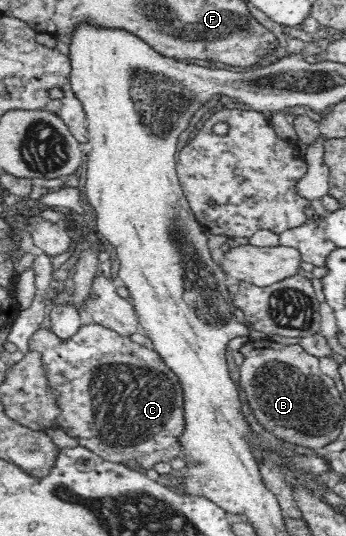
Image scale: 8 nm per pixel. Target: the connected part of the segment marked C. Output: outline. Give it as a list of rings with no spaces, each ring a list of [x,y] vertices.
[[[98,324],[82,325],[74,336],[65,341],[44,328],[33,332],[28,341],[29,350],[40,353],[49,386],[55,390],[55,405],[59,406],[60,412],[55,420],[57,427],[76,438],[80,446],[95,451],[110,462],[133,463],[150,469],[158,462],[170,463],[172,458],[182,456],[179,438],[186,426],[183,390],[177,376],[153,349],[140,346],[130,337]]]

